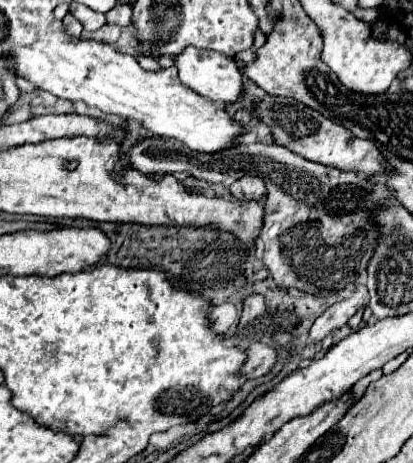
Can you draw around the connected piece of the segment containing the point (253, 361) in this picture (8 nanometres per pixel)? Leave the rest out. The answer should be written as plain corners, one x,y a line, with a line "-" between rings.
256,342
252,344
248,350
248,360
244,362
244,380
252,380
252,378
260,378
260,376
266,376
272,366
276,364
276,358
278,358
278,352
274,346
270,344
262,344
262,342

